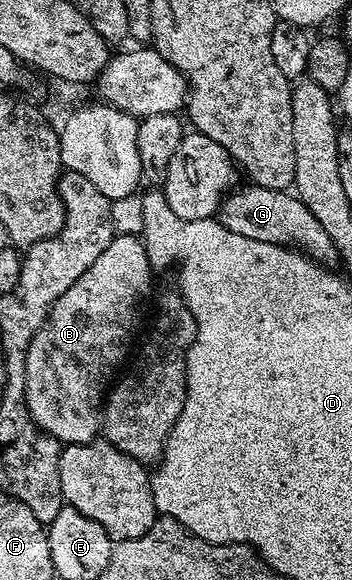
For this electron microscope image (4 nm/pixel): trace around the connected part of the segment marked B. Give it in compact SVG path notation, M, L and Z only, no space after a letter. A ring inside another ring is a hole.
M114 235L107 250L103 250L93 265L55 301L45 325L37 331L31 342L29 377L25 379L29 413L41 431L55 437L62 445L86 444L88 440L98 439L107 389L118 375L117 367L129 352L133 315L141 299L148 294L149 283L153 280L153 268L149 265L149 252L145 247L146 241L136 235Z

